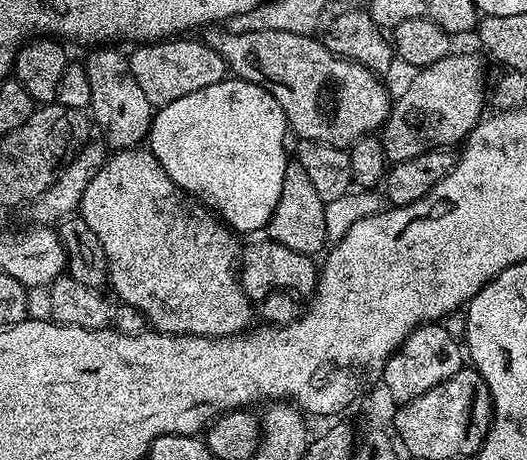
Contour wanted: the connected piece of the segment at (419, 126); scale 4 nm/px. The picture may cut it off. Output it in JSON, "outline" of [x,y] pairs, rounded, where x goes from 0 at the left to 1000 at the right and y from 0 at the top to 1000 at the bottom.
{"outline":[[[894,111],[858,115],[837,124],[837,133],[822,133],[822,141],[797,146],[786,157],[780,183],[748,217],[742,248],[723,278],[723,300],[736,357],[776,350],[784,341],[799,341],[808,328],[856,324],[877,313],[886,291],[899,280],[903,267],[918,257],[917,230],[928,224],[928,172],[924,180],[924,146],[917,139],[915,117],[899,120]]]}

